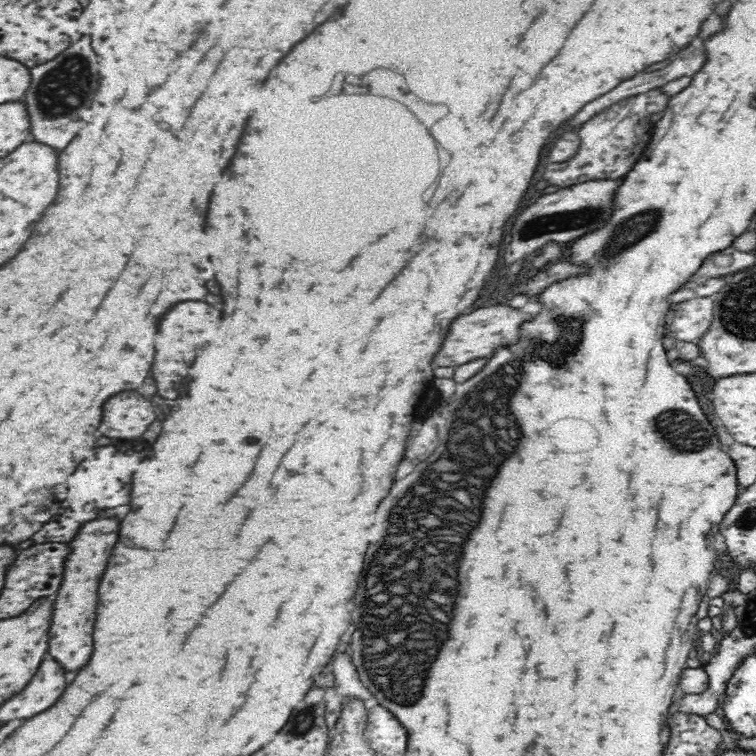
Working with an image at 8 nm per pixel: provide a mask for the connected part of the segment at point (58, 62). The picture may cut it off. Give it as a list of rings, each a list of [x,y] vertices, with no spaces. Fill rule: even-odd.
[[[90,33],[54,57],[54,60],[30,68],[32,84],[26,92],[26,106],[30,114],[34,140],[62,150],[80,132],[80,114],[90,108],[94,92],[98,90],[98,58],[90,44]]]

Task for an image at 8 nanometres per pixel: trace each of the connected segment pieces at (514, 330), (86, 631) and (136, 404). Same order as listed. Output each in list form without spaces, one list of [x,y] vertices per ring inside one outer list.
[[[493,305],[490,308],[478,308],[466,316],[458,316],[454,324],[450,324],[450,332],[446,342],[442,342],[438,354],[434,356],[434,366],[460,366],[477,358],[492,356],[500,346],[514,344],[518,340],[518,328],[524,321],[534,315],[514,310],[510,305]]]
[[[100,518],[84,524],[80,528],[80,536],[76,536],[70,545],[70,554],[66,556],[66,568],[64,568],[64,580],[58,590],[58,598],[54,602],[54,616],[50,626],[50,656],[66,670],[66,672],[78,672],[84,668],[92,656],[92,630],[94,630],[94,616],[98,606],[98,586],[102,580],[102,574],[106,570],[108,558],[112,554],[114,544],[118,542],[118,536],[102,536],[108,532],[118,532],[118,520],[116,518]]]
[[[120,392],[104,408],[100,432],[114,440],[136,440],[154,422],[154,414],[152,404],[138,392]]]

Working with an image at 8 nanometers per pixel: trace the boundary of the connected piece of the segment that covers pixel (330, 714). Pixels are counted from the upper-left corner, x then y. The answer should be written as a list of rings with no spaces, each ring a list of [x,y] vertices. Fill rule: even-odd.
[[[340,654],[332,662],[335,676],[333,685],[325,689],[325,723],[334,737],[333,730],[340,716],[344,701],[349,698],[360,699],[368,704],[376,703],[373,694],[362,684],[359,674],[348,658],[348,654]]]

